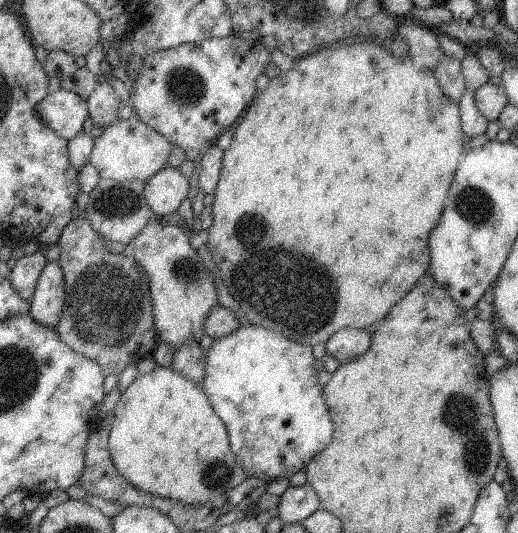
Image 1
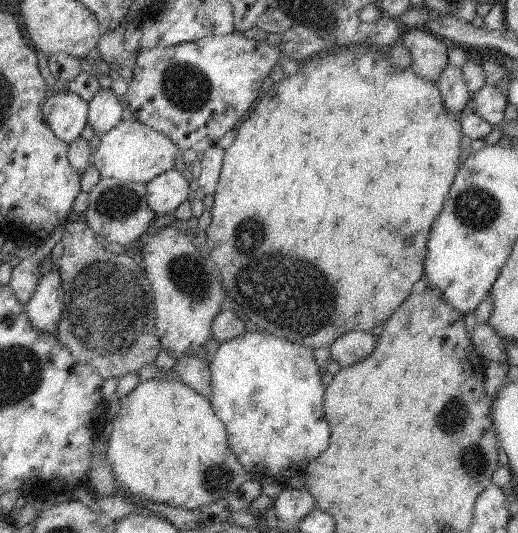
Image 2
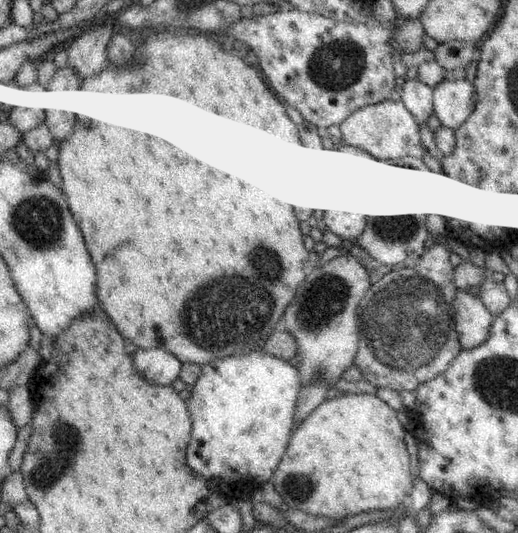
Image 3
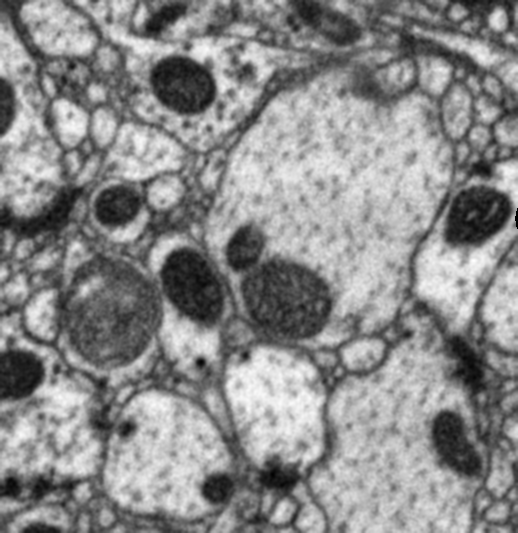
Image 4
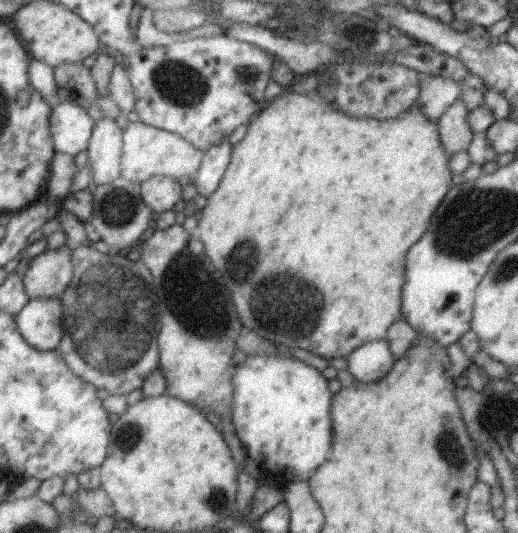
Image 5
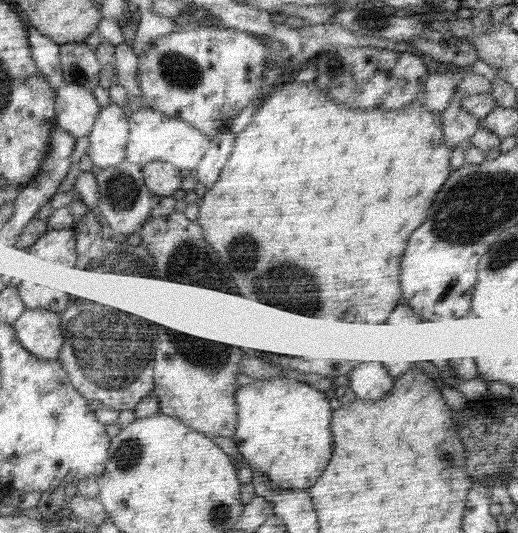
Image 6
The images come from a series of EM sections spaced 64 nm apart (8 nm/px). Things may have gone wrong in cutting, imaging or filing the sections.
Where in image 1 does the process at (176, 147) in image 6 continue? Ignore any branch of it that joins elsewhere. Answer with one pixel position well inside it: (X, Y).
(128, 151)

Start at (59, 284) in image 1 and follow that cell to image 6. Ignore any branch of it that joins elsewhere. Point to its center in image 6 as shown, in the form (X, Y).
(39, 331)

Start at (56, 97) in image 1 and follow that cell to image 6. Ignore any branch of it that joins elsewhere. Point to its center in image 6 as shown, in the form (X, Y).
(75, 106)

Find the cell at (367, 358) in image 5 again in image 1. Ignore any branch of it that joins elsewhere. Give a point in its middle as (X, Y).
(350, 343)

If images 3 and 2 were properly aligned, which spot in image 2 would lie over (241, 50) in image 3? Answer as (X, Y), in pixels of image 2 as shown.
(282, 77)

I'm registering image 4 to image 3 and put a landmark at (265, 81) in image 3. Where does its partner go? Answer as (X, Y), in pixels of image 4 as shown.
(257, 107)

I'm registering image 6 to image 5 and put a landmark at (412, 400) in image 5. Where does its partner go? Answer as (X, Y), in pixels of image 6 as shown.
(410, 412)

